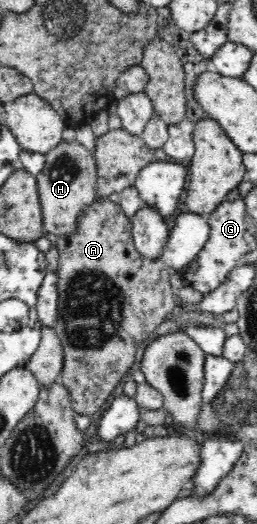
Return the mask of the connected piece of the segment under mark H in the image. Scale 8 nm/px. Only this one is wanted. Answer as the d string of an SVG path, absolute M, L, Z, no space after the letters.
M62 139L59 145L44 156L43 169L34 175L42 213L42 226L46 233L54 233L57 236L70 234L75 229L79 212L82 212L82 209L85 209L97 196L95 158L93 152L76 139Z

